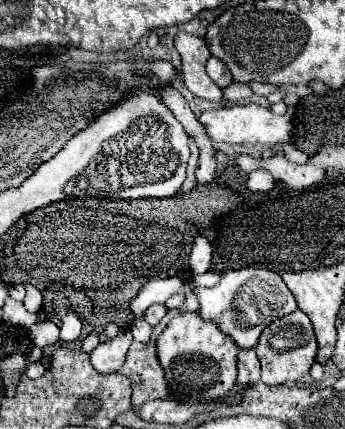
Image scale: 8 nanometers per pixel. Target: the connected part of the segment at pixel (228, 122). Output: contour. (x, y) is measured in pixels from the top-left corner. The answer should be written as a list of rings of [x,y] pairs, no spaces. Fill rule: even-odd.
[[[254,102],[208,110],[208,112],[204,112],[200,116],[200,122],[206,128],[206,134],[212,140],[218,140],[218,142],[230,142],[230,144],[266,144],[266,146],[292,142],[292,134],[288,132],[288,124],[286,124],[284,116],[276,116],[272,110],[268,110],[264,106],[258,106]]]

